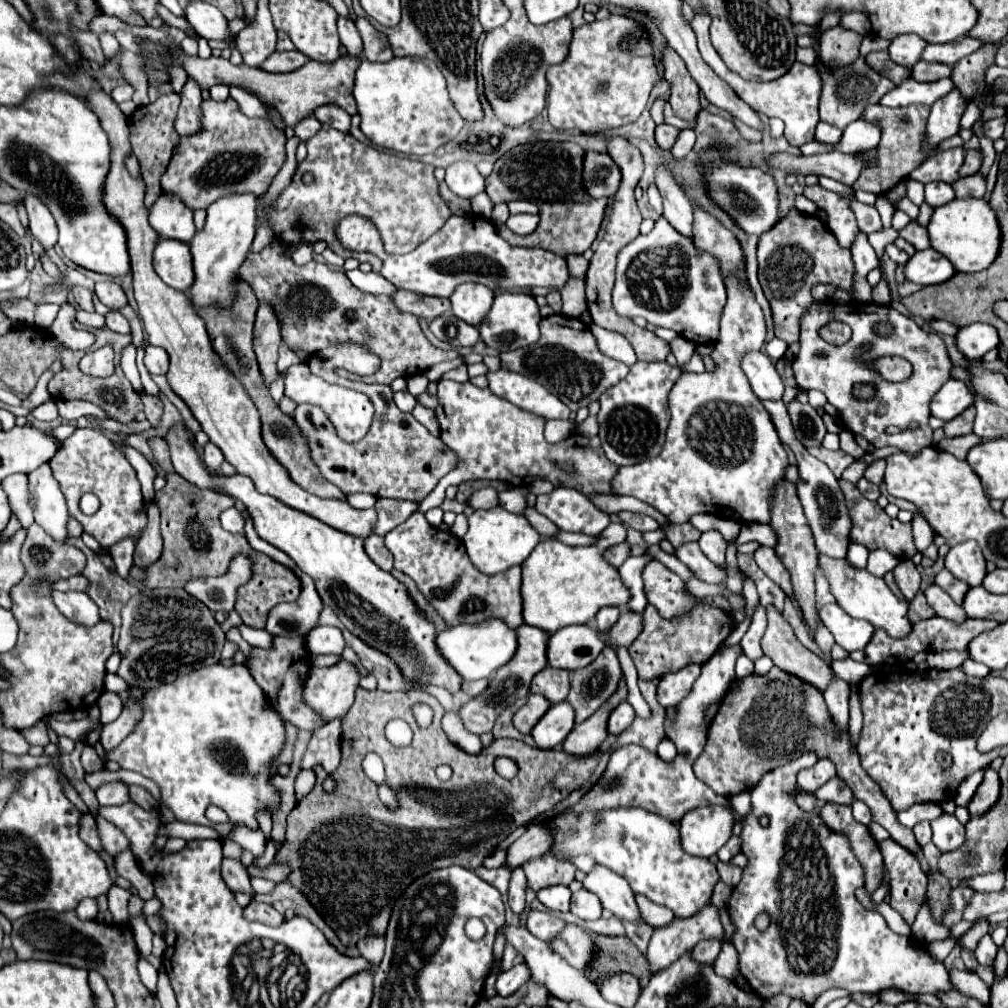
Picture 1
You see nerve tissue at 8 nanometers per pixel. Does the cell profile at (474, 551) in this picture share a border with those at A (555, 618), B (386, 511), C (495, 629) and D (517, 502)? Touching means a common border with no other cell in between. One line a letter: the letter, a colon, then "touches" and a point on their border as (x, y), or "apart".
A: touches (530, 551)
B: apart
C: apart
D: touches (510, 511)

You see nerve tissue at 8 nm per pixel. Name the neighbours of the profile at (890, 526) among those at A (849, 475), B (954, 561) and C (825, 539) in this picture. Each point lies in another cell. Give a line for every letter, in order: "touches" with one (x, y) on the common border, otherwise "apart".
A: touches (847, 481)
B: apart
C: touches (848, 509)

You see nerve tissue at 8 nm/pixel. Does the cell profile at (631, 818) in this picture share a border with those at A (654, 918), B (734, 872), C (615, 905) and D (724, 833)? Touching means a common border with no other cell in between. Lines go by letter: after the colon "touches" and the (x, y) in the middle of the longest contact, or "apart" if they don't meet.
A: touches (657, 903)
B: touches (718, 872)
C: touches (619, 875)
D: touches (685, 850)

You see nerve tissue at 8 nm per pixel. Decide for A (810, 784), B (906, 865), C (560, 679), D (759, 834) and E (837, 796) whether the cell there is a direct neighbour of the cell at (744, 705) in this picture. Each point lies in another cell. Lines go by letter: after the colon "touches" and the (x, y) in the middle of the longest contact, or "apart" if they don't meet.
A: touches (833, 761)
B: touches (912, 852)
C: apart
D: touches (786, 764)
E: touches (847, 785)

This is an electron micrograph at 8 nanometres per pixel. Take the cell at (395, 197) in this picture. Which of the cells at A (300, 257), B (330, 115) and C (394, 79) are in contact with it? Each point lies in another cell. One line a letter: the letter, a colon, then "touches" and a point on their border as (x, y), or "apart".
A: touches (304, 243)
B: touches (335, 128)
C: touches (381, 149)

